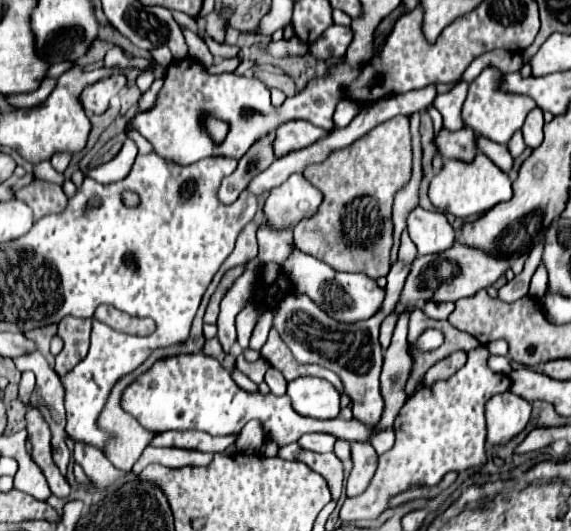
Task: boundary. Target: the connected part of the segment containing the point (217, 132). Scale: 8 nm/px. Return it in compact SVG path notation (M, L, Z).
M206 116L204 124L212 139L224 139L226 137L229 129L226 122L212 118L212 116Z

